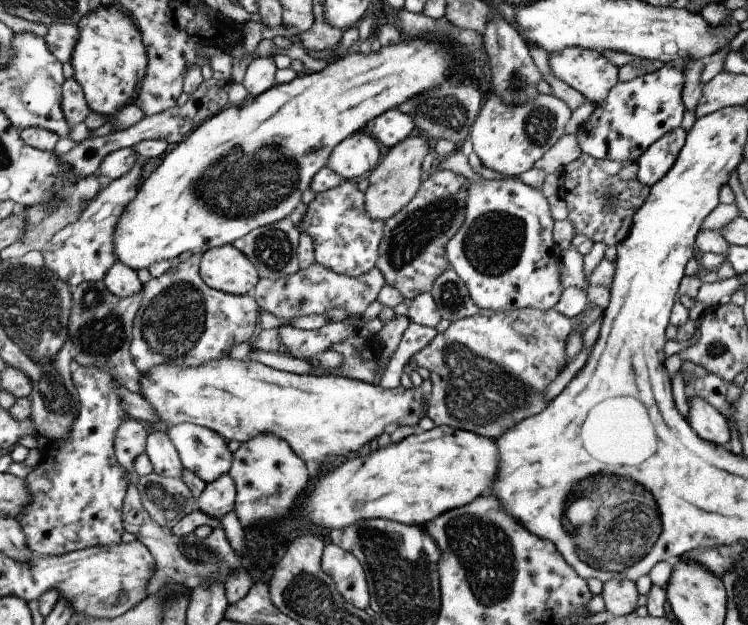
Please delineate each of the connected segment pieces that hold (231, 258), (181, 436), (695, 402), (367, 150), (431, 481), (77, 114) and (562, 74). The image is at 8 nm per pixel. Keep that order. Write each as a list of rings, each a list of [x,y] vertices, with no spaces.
[[[231,244],[205,251],[199,274],[210,289],[230,295],[249,295],[260,280],[254,264]]]
[[[180,423],[164,427],[165,434],[172,440],[172,444],[178,452],[183,468],[193,472],[200,480],[203,480],[206,485],[215,482],[229,473],[233,462],[233,454],[228,448],[228,443],[220,434],[212,432],[210,428],[196,426],[192,423]]]
[[[692,396],[687,400],[690,406],[687,422],[696,435],[707,442],[714,442],[716,446],[727,448],[732,436],[730,436],[731,430],[726,418],[700,396]]]
[[[364,130],[342,140],[330,154],[326,167],[348,180],[361,180],[382,162],[385,149]]]
[[[434,426],[432,430],[408,436],[400,442],[391,442],[387,447],[371,451],[367,456],[356,456],[346,460],[340,466],[324,470],[322,480],[314,480],[316,486],[306,498],[308,506],[304,508],[304,518],[294,516],[294,522],[300,526],[318,526],[328,530],[338,530],[354,526],[362,520],[376,518],[392,520],[400,524],[423,527],[426,522],[434,520],[447,512],[465,506],[478,496],[485,496],[492,486],[498,472],[498,446],[496,440],[470,431],[454,429],[450,426]]]
[[[73,77],[66,79],[62,86],[61,108],[66,124],[71,129],[91,114],[82,88]]]
[[[572,46],[550,53],[548,64],[550,64],[550,70],[556,76],[556,80],[560,78],[560,82],[564,82],[564,84],[576,90],[581,96],[592,102],[594,106],[600,104],[620,80],[619,67],[616,64],[612,64],[608,58],[604,58],[598,51],[580,48],[580,46]]]

